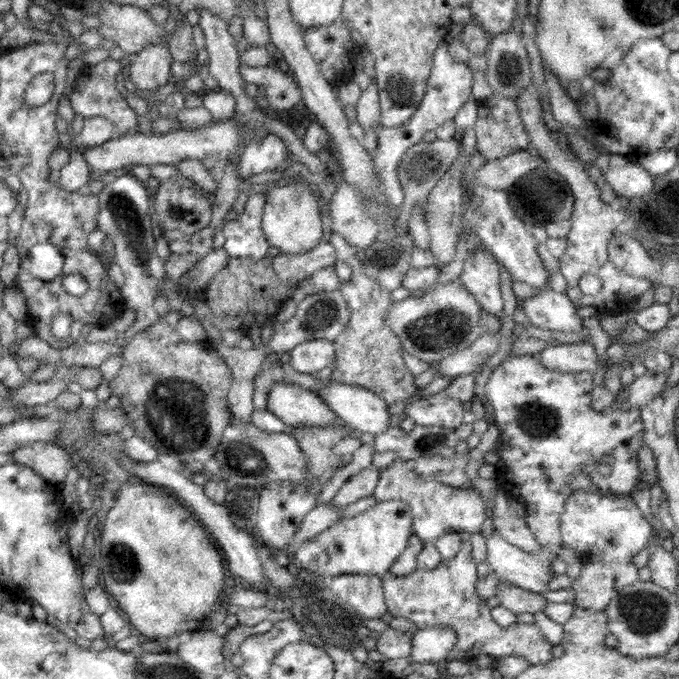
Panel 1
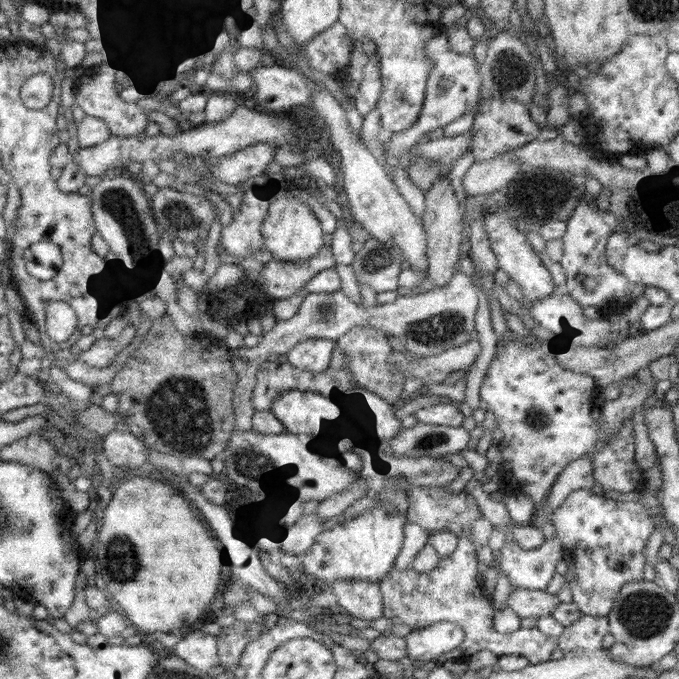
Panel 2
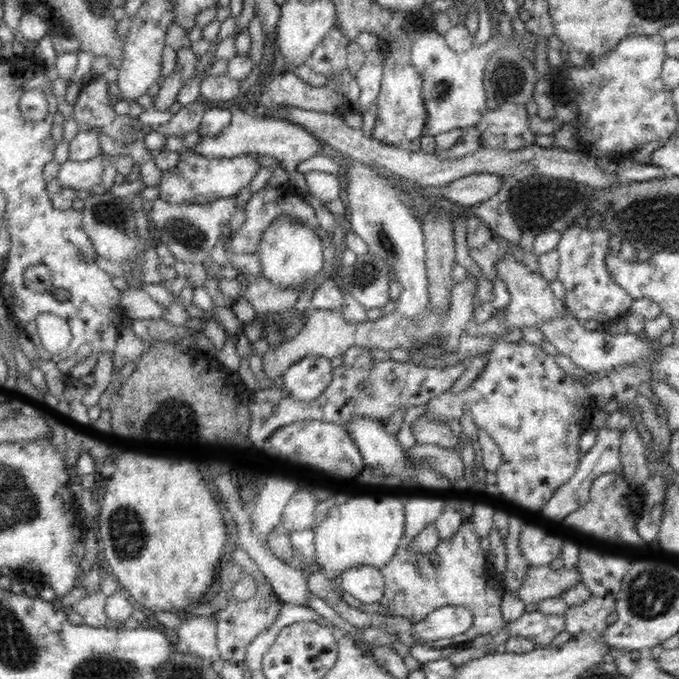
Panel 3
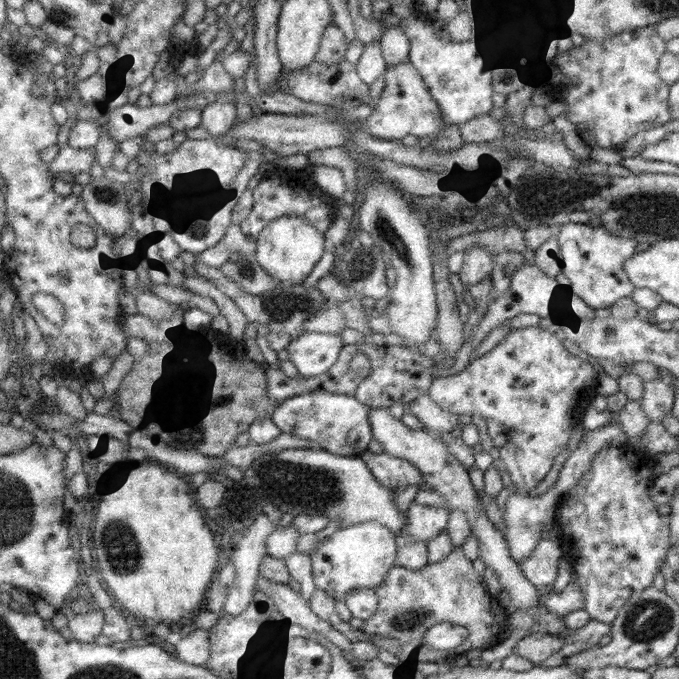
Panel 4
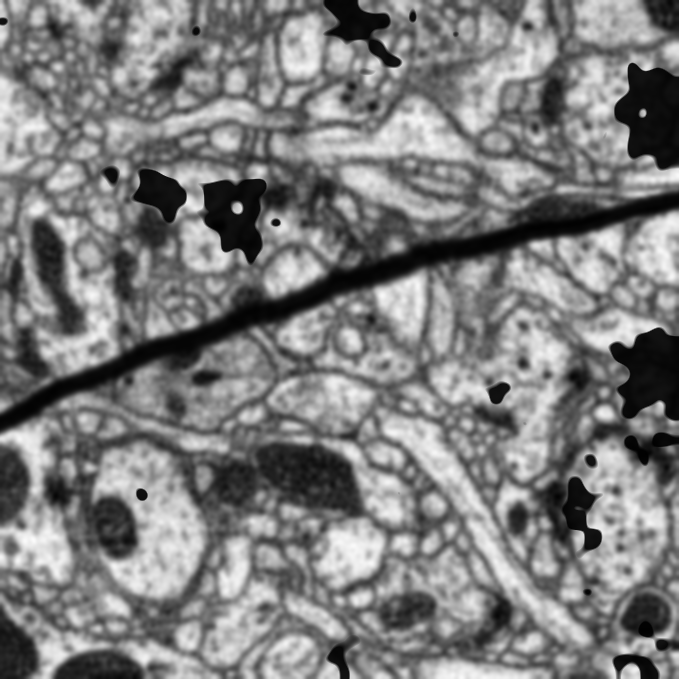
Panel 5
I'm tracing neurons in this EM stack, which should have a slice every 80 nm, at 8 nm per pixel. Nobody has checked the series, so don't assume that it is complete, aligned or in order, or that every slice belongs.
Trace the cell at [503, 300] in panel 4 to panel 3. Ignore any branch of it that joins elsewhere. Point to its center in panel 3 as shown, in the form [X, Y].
[531, 301]

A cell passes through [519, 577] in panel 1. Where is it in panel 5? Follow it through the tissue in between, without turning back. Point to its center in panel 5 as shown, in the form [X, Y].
[543, 564]

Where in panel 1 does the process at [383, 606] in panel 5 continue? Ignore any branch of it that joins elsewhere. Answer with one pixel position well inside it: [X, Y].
[447, 597]

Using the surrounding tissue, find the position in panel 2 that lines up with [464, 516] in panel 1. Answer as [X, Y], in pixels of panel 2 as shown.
[464, 516]

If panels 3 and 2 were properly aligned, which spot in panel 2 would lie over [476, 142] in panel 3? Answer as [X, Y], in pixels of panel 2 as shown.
[478, 134]

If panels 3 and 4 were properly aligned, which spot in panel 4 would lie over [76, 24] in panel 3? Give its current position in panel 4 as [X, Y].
[78, 14]

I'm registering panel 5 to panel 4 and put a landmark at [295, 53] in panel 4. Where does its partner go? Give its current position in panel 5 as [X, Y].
[300, 66]

